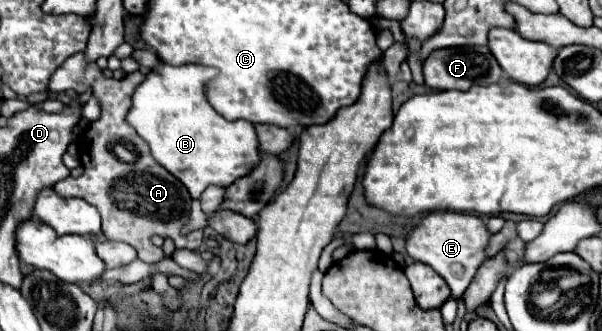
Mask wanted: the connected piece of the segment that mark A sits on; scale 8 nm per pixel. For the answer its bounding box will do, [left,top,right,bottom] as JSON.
[55,64,203,264]

